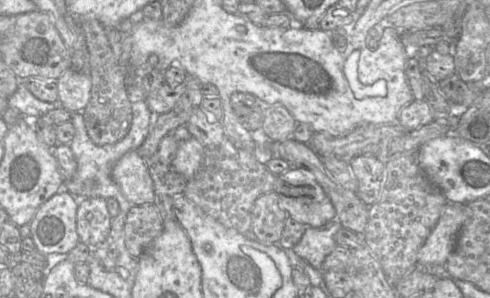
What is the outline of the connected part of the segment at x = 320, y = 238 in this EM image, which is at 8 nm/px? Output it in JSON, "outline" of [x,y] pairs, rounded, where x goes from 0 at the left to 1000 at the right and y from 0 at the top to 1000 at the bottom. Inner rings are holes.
{"outline":[[[690,735],[676,738],[659,762],[627,758],[596,839],[635,893],[657,903],[665,859],[688,826],[684,785],[696,762]]]}

